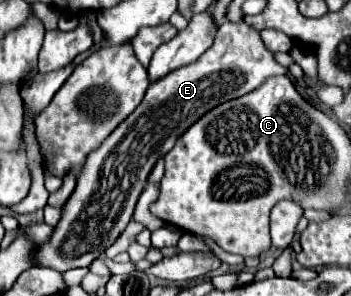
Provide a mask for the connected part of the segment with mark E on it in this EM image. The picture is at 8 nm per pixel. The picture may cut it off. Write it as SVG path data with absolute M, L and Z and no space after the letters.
M225 21L219 25L215 43L195 63L179 67L153 81L141 105L123 123L119 123L95 151L87 155L77 177L77 187L61 207L61 219L53 227L51 239L33 251L35 263L55 271L89 267L93 259L115 243L131 221L147 175L157 159L171 151L175 137L179 137L209 109L255 91L261 83L275 75L287 75L287 67L275 63L273 53L265 49L259 31L247 27L247 23Z

